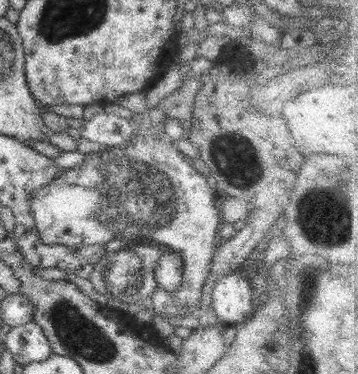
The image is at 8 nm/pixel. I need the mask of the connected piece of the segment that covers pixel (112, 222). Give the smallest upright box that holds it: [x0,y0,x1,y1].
[29,116,224,315]

